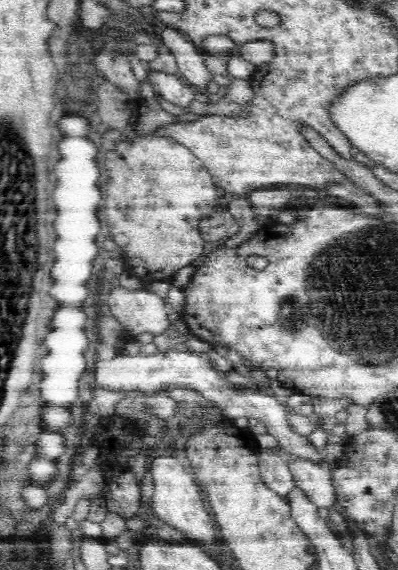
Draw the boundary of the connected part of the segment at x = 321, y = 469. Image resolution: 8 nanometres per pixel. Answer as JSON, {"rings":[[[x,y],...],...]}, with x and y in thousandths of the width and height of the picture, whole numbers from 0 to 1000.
{"rings":[[[736,804],[721,811],[744,854],[764,861],[799,889],[834,895],[847,872],[834,847],[832,814],[786,812],[756,804]]]}

